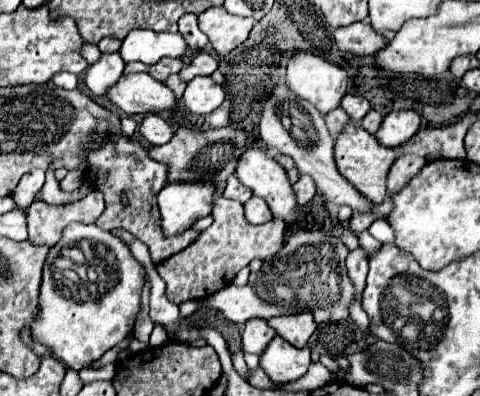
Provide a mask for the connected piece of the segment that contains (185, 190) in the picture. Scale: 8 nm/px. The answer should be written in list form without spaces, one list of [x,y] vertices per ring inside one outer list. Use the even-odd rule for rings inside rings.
[[[171,182],[159,192],[159,212],[167,236],[189,230],[199,218],[211,214],[217,188],[211,182]]]

